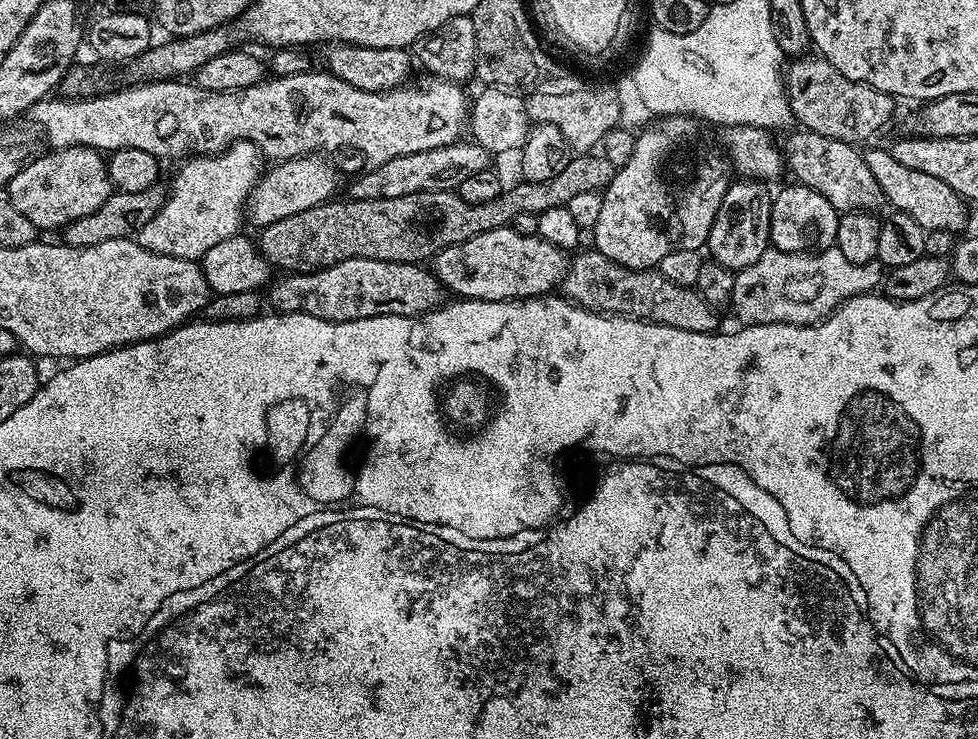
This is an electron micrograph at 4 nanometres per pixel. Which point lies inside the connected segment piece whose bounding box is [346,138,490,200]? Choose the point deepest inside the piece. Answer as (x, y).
(444, 168)

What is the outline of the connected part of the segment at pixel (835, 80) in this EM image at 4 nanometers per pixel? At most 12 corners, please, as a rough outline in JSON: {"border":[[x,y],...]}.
{"border":[[819,54],[784,72],[801,129],[857,146],[892,120],[888,92]]}

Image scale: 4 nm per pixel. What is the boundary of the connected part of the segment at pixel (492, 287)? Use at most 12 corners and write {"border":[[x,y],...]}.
{"border":[[509,226],[443,248],[456,298],[555,293],[565,249]]}

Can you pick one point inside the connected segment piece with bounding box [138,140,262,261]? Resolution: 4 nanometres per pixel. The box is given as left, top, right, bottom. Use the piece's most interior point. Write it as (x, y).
(209, 197)

